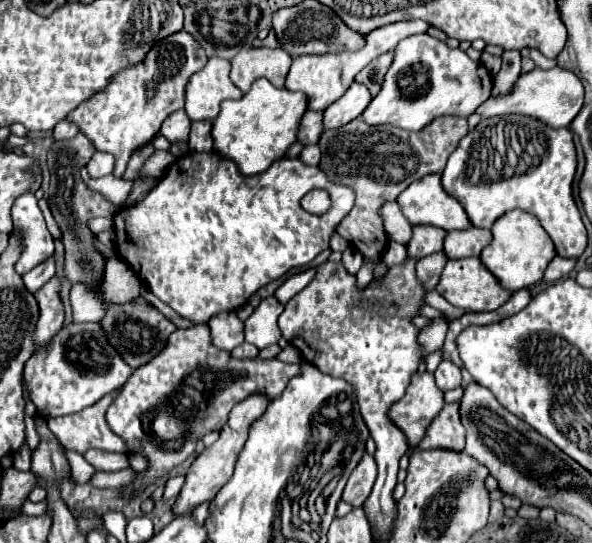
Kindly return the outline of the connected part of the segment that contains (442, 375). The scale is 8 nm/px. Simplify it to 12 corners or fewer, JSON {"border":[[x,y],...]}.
{"border":[[443,360],[435,370],[435,382],[441,390],[461,384],[461,370]]}

